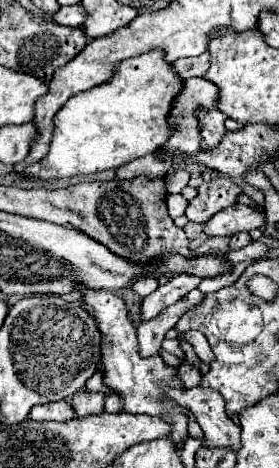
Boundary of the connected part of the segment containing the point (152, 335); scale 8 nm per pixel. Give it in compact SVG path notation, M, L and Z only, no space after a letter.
M192 290L182 300L166 308L166 312L160 312L158 318L146 320L138 328L138 342L140 342L140 354L158 354L160 344L170 328L176 326L176 322L182 318L182 314L194 306L198 306L204 300L204 294L200 290Z

